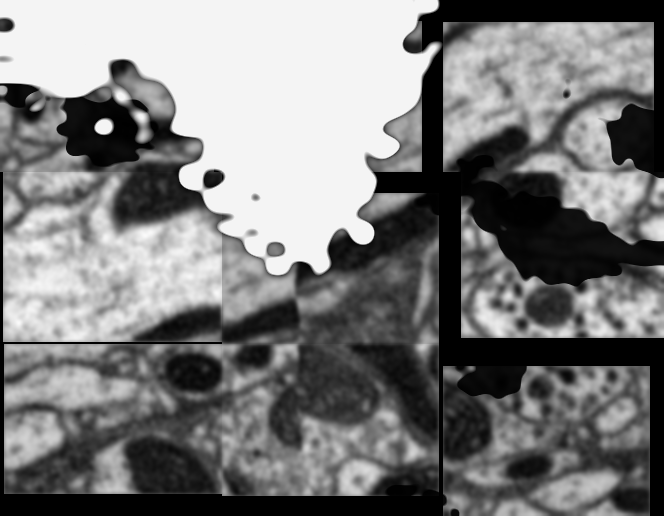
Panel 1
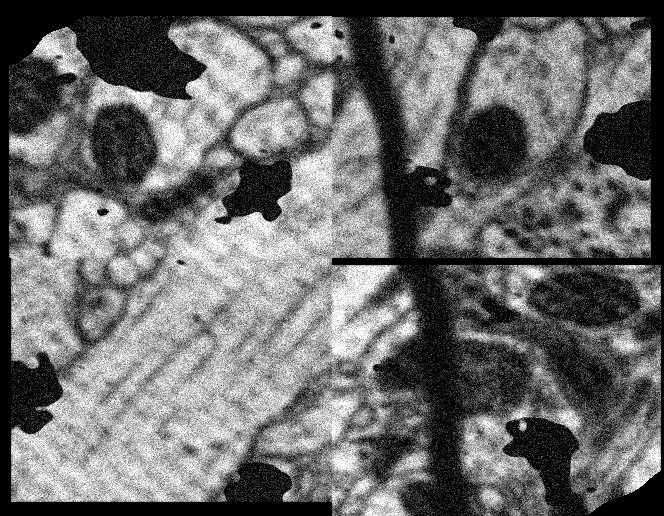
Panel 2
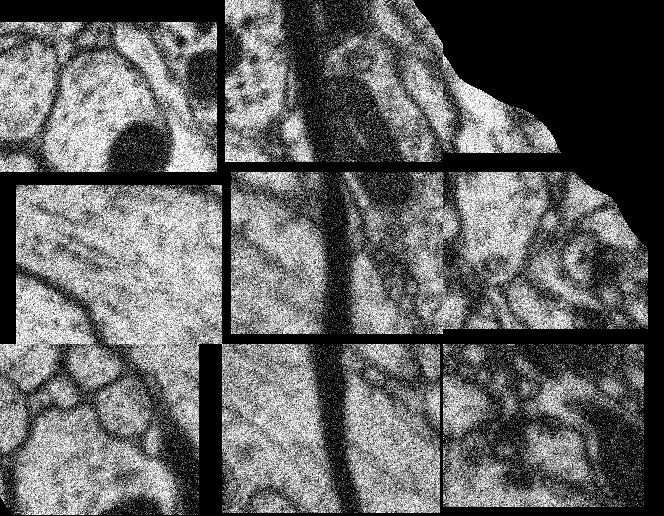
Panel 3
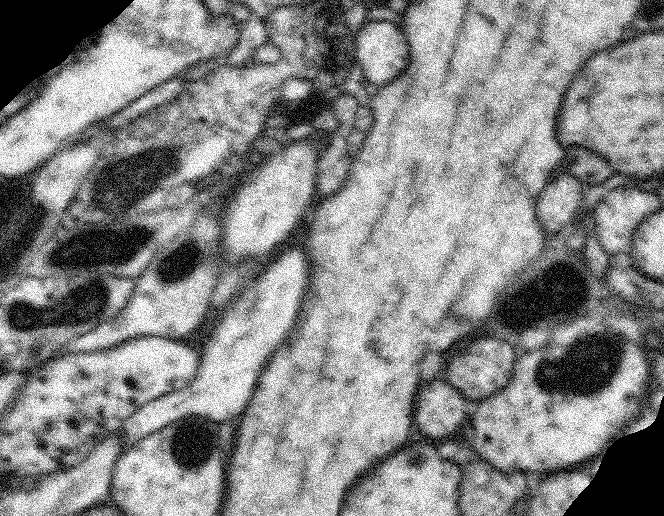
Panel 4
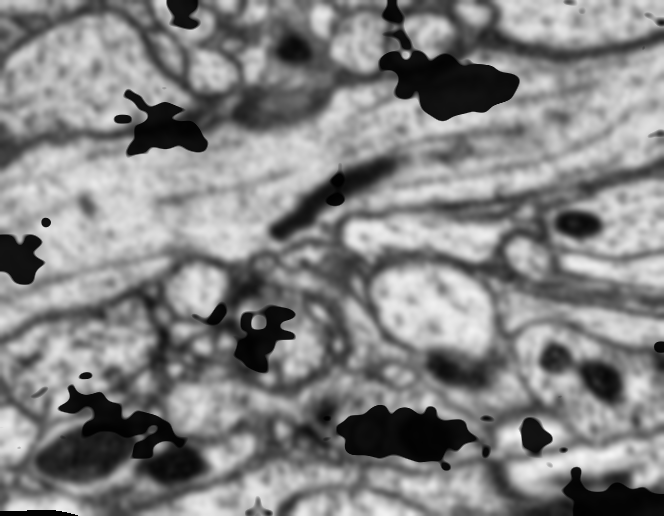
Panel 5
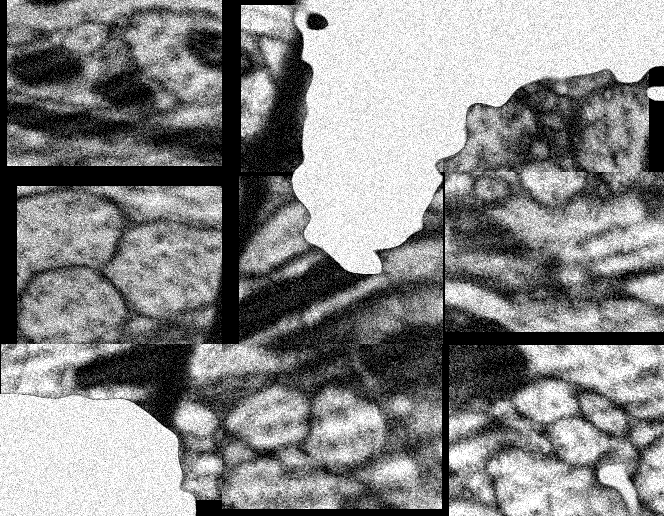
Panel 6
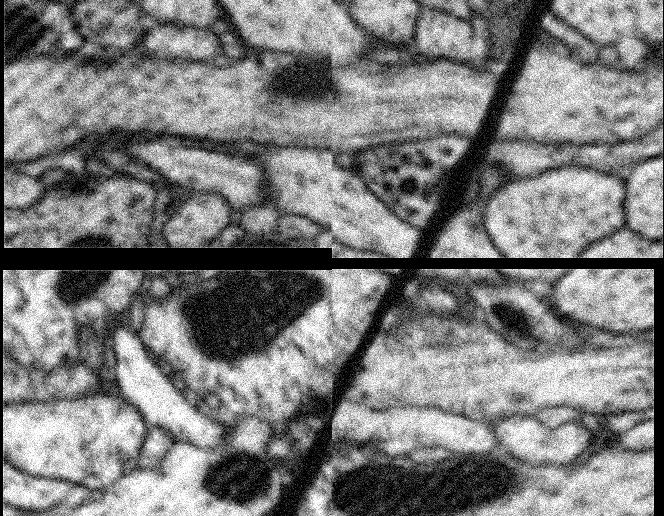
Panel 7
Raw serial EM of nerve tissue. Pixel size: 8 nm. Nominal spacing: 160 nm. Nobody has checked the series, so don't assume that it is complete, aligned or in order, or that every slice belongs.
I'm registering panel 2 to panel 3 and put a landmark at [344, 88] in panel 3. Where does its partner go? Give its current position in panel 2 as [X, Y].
[511, 388]

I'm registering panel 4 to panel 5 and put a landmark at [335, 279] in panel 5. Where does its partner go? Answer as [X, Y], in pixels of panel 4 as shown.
[321, 174]

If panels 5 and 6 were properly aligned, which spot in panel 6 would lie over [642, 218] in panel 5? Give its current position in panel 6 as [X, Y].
[149, 265]

